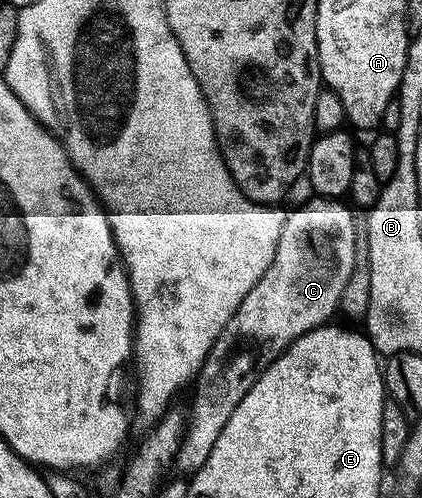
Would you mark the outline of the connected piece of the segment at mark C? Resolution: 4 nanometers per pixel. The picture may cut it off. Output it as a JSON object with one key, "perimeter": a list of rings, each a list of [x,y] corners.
{"perimeter":[[[312,197],[312,202],[299,206],[295,211],[287,214],[285,224],[281,228],[281,240],[277,240],[277,252],[273,264],[249,288],[249,296],[241,300],[237,312],[225,324],[221,336],[213,344],[213,348],[207,353],[203,361],[203,367],[199,369],[194,379],[195,395],[189,405],[189,417],[187,430],[183,433],[183,443],[175,457],[173,466],[176,471],[188,470],[194,472],[200,470],[213,452],[213,444],[217,444],[217,436],[221,436],[221,428],[229,424],[229,416],[237,412],[237,404],[245,400],[245,392],[253,388],[253,384],[301,336],[305,336],[318,326],[328,325],[331,318],[340,309],[343,301],[343,293],[349,284],[351,274],[357,268],[355,262],[355,218],[351,215],[352,207],[346,201],[337,198]]]}

